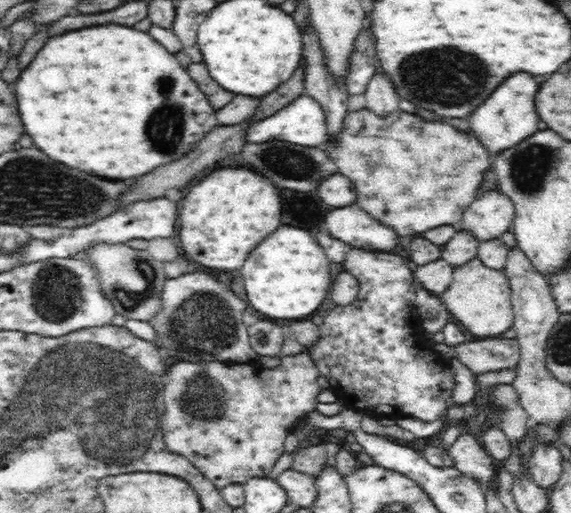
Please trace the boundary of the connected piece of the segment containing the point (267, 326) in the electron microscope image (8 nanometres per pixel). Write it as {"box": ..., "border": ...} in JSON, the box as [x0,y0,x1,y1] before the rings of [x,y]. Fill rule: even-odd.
{"box":[246,319,286,356],"border":[[[257,319],[246,327],[252,347],[263,356],[281,356],[281,346],[286,331],[278,323]]]}

